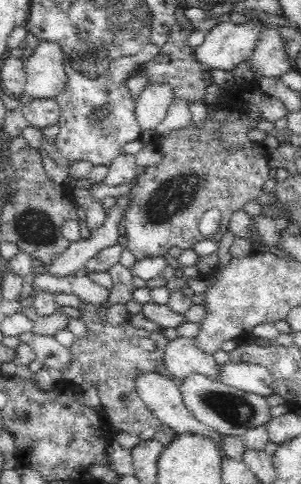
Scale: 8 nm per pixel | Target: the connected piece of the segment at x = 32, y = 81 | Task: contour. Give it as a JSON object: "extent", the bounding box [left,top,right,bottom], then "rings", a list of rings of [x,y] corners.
{"extent":[24,40,67,99],"rings":[[[39,40],[32,55],[27,58],[24,64],[27,77],[25,92],[32,99],[55,99],[66,87],[67,77],[64,71],[64,60],[62,48],[57,43]]]}

